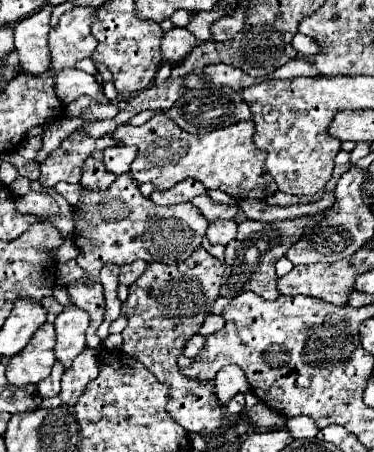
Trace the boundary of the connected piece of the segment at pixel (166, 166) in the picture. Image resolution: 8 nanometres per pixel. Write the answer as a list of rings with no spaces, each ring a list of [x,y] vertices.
[[[155,114],[143,126],[119,126],[113,132],[115,146],[135,146],[137,158],[131,164],[131,176],[139,182],[151,182],[157,190],[167,190],[187,178],[199,180],[205,188],[221,188],[221,192],[245,200],[265,200],[277,192],[277,184],[267,172],[265,152],[253,144],[253,122],[237,122],[217,128],[209,134],[189,134],[181,130],[165,114]]]

